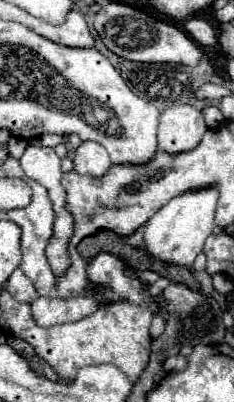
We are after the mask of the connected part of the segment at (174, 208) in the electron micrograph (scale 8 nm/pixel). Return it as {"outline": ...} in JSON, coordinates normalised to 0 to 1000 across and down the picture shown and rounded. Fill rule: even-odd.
{"outline":[[[923,468],[795,478],[795,483],[735,493],[701,517],[684,517],[632,547],[632,557],[615,567],[615,602],[624,602],[632,637],[650,647],[675,647],[701,657],[778,662],[778,627],[795,627],[795,602],[880,602],[880,592],[906,582],[923,502],[932,502],[932,473]],[[726,532],[735,532],[735,557],[726,557],[726,567],[701,567],[701,547],[718,552]]]}

